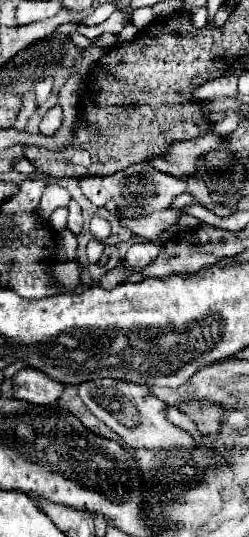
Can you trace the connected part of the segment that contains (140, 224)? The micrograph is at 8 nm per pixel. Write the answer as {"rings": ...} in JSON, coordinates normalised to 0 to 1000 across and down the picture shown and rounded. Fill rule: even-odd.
{"rings":[[[659,389],[635,397],[586,400],[586,404],[490,408],[490,419],[514,423],[554,441],[578,441],[594,449],[627,449],[659,430],[675,430],[691,419],[707,419],[731,400],[739,400],[731,389]]]}

